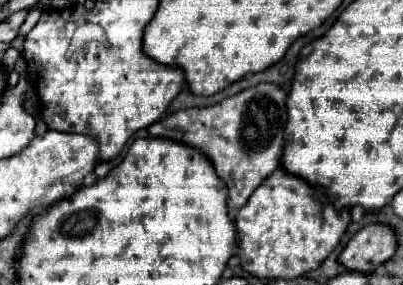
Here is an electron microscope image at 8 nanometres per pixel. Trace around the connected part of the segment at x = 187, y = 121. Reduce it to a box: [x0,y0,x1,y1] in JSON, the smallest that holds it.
[149,83,287,217]

